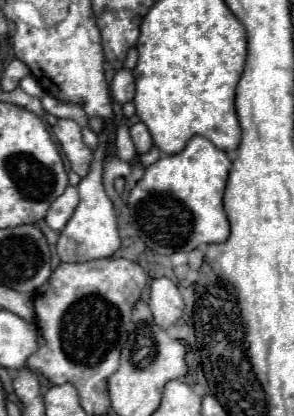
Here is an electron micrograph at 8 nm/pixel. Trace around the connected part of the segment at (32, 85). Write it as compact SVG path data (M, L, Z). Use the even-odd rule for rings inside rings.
M31 75L23 77L19 85L21 85L21 89L23 89L25 93L29 93L29 95L33 95L33 97L43 97L43 89L39 87L39 83L37 83Z

